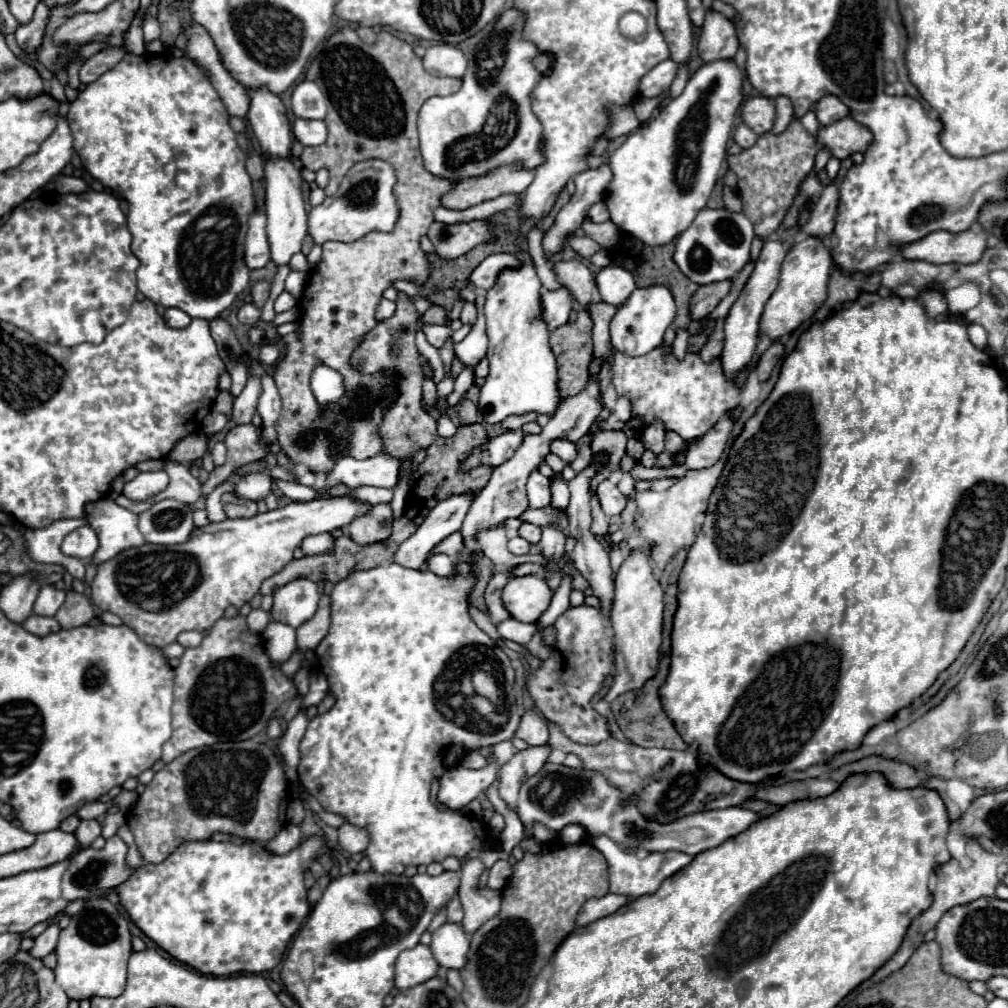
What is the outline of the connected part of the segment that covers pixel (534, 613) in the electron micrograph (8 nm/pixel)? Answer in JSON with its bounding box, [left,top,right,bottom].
[502,576,552,622]

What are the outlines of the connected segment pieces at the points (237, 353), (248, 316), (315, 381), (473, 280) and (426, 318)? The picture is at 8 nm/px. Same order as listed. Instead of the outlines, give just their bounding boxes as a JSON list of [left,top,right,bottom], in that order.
[[210,318,248,396],[238,304,260,326],[310,364,346,408],[468,254,518,290],[422,306,446,324]]

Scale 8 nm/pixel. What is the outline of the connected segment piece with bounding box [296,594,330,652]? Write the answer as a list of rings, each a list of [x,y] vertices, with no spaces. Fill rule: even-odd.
[[[322,594],[316,614],[296,630],[298,650],[300,652],[314,650],[320,644],[320,640],[328,634],[328,628],[330,628],[330,596]]]

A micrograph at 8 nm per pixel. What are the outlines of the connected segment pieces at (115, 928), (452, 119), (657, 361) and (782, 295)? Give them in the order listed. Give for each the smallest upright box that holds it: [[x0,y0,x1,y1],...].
[[54,900,132,1000],[417,10,542,184],[612,346,756,442],[760,236,834,340]]

